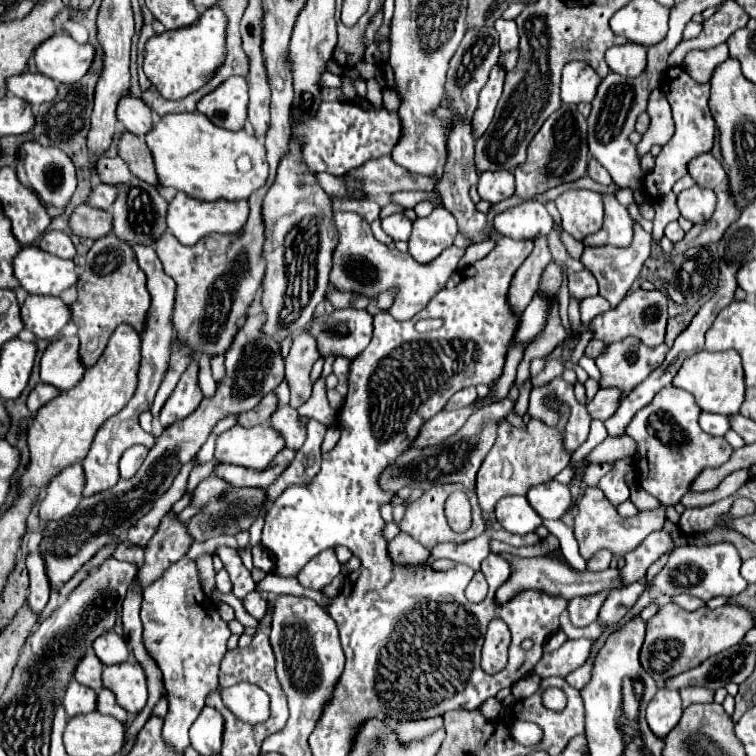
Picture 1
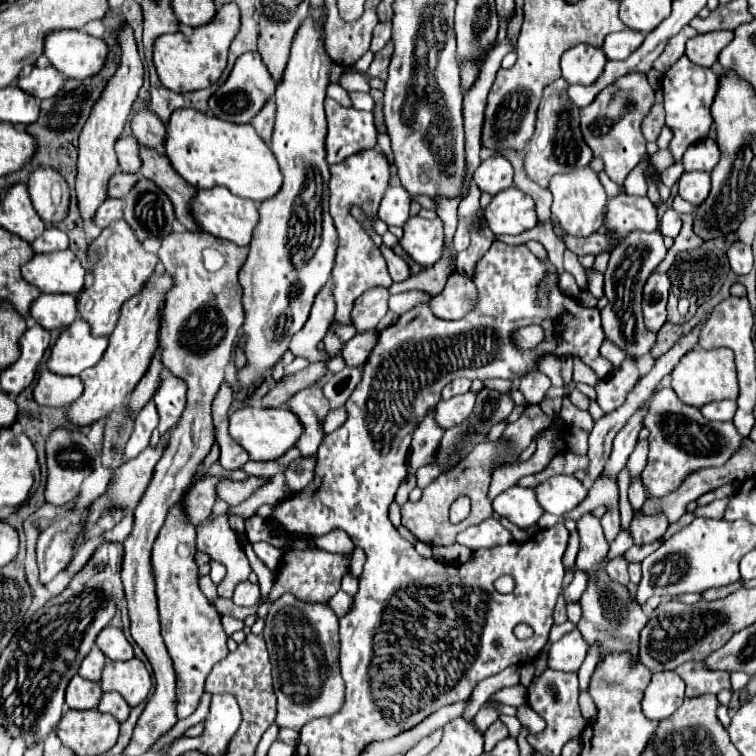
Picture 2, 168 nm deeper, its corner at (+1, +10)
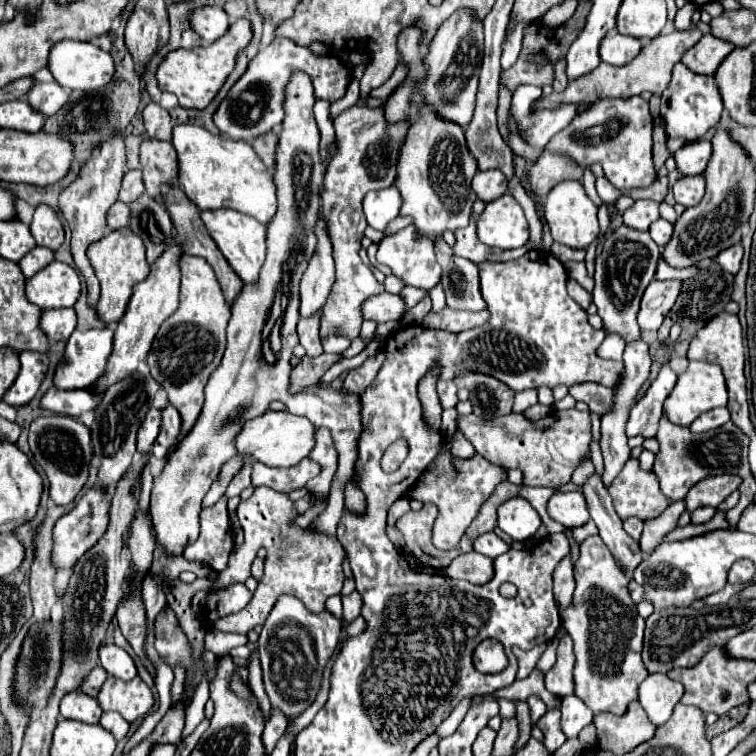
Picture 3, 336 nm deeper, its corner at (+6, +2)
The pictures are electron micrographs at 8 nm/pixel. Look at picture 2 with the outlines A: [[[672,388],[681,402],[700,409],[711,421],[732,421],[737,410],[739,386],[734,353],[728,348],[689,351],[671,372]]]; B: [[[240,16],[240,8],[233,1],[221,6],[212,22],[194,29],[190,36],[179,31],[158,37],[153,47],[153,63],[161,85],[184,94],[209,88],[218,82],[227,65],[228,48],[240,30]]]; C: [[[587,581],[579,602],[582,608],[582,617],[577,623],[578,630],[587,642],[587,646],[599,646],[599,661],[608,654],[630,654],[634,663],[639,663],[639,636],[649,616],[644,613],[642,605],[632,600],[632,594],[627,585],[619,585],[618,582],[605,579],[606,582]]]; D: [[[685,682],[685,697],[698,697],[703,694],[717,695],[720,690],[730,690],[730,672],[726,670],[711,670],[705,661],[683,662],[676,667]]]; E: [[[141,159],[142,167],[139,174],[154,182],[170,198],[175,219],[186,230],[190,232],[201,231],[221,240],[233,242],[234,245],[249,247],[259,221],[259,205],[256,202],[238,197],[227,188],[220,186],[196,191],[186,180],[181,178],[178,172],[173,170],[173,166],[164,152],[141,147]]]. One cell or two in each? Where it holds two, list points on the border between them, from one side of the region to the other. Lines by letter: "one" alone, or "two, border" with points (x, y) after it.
A: two, border (736, 400), (726, 398), (710, 401), (699, 408)
B: one
C: one
D: one
E: two, border (197, 191), (190, 200), (189, 211), (199, 230)

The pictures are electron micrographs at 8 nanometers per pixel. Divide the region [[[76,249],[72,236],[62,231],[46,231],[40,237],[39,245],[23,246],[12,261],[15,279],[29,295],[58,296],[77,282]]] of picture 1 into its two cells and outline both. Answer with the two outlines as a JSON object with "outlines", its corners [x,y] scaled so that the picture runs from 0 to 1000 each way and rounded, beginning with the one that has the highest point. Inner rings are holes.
{"outlines":[[[[61,306],[53,313],[52,328],[58,333],[83,343],[98,343],[101,329],[95,312],[82,306]]],[[[50,324],[30,325],[28,332],[21,335],[16,345],[20,369],[38,390],[66,390],[77,392],[93,378],[102,373],[102,360],[98,343],[83,343],[58,333]]]]}

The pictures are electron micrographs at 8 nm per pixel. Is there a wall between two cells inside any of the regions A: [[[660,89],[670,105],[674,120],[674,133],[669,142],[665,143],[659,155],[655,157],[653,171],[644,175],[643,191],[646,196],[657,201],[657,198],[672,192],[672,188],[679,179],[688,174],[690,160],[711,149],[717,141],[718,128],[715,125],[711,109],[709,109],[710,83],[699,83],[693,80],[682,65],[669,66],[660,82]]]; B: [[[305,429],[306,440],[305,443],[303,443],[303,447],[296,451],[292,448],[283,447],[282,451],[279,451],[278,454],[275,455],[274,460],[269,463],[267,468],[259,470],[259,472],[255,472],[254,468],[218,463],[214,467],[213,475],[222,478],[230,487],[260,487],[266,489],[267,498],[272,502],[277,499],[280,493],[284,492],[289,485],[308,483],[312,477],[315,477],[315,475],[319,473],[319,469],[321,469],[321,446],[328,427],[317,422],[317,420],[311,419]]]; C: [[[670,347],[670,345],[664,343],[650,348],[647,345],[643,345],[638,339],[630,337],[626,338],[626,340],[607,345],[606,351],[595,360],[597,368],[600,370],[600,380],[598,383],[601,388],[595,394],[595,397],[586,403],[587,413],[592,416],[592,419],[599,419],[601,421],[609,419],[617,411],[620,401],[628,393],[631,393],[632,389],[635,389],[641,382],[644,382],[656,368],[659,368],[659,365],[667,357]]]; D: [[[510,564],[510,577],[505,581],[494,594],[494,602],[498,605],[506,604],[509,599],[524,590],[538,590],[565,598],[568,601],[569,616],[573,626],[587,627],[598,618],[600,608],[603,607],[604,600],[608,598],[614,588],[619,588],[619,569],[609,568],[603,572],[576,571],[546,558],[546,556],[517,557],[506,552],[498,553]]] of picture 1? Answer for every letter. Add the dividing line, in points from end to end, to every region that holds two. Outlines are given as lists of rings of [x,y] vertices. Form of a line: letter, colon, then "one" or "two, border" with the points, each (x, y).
A: one
B: two, border (296, 451), (283, 471), (266, 489)
C: two, border (600, 389), (616, 387), (623, 397)
D: two, border (612, 589), (605, 588), (600, 592), (596, 591), (591, 594), (580, 595), (568, 601)

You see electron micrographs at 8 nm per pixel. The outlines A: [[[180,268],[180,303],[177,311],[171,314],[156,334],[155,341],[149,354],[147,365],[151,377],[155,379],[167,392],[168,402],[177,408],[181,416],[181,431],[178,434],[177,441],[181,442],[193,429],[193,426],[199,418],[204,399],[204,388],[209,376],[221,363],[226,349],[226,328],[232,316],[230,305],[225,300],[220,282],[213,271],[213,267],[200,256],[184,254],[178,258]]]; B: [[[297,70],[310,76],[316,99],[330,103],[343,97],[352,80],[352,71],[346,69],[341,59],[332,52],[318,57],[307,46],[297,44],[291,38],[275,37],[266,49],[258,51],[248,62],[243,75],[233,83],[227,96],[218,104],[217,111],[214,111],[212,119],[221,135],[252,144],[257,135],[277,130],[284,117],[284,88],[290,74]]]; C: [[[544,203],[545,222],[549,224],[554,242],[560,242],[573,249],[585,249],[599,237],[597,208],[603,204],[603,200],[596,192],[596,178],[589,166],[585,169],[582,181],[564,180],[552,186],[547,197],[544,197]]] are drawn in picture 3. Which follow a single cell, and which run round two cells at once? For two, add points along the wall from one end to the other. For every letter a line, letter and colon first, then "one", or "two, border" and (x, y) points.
A: one
B: one
C: two, border (582, 181), (581, 184), (584, 192), (598, 206)

